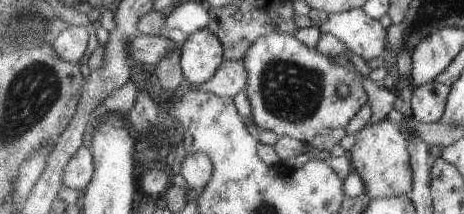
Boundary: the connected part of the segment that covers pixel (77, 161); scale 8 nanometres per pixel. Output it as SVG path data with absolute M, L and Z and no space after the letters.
M82 146L70 160L64 174L65 186L85 192L96 171L95 159L90 147Z

